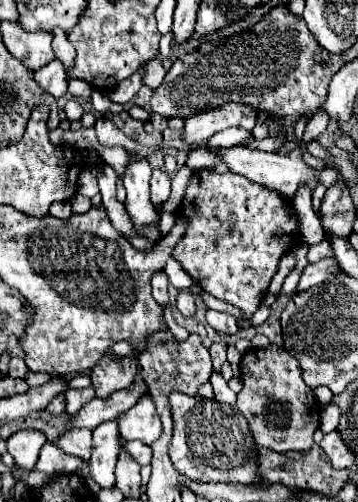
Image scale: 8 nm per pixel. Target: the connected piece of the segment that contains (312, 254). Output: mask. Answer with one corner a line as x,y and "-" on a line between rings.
320,241
318,245
312,245
310,251
308,251
310,259
322,259
326,255
332,255
332,247
330,247
328,241

